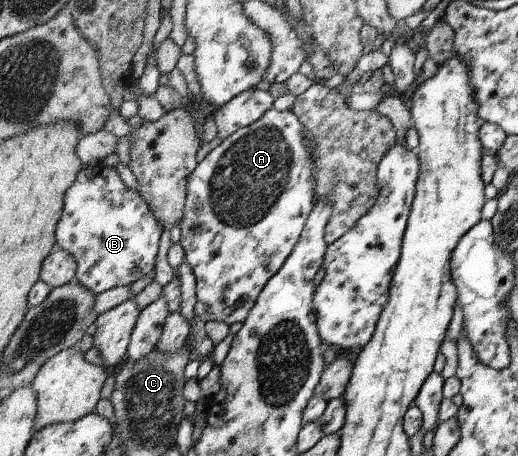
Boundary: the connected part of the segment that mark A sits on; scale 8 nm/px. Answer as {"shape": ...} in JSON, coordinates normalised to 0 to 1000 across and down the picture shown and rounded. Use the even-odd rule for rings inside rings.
{"shape":[[[525,235],[510,248],[492,270],[461,281],[452,294],[438,298],[425,318],[411,329],[392,338],[382,366],[371,377],[363,393],[361,443],[355,456],[355,474],[346,498],[349,500],[349,537],[357,553],[357,575],[371,588],[378,610],[380,658],[390,660],[400,671],[398,693],[402,702],[434,706],[448,721],[456,719],[456,706],[471,706],[494,662],[498,662],[510,625],[529,601],[544,588],[548,572],[568,548],[571,533],[583,522],[585,507],[591,504],[591,487],[606,456],[608,434],[608,336],[604,333],[604,307],[597,305],[593,283],[575,263],[569,246],[537,243]]]}

